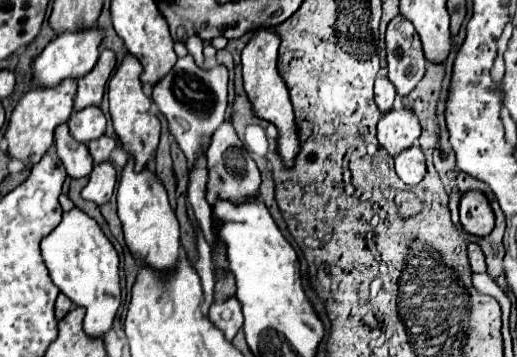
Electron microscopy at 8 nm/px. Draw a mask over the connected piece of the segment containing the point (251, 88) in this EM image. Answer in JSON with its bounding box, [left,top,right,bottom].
[241,28,299,166]

